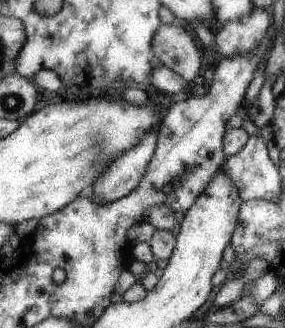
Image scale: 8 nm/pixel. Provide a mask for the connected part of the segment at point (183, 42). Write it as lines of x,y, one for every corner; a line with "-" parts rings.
162,24
152,39
152,48
165,68
192,84
200,68
201,52
184,28

